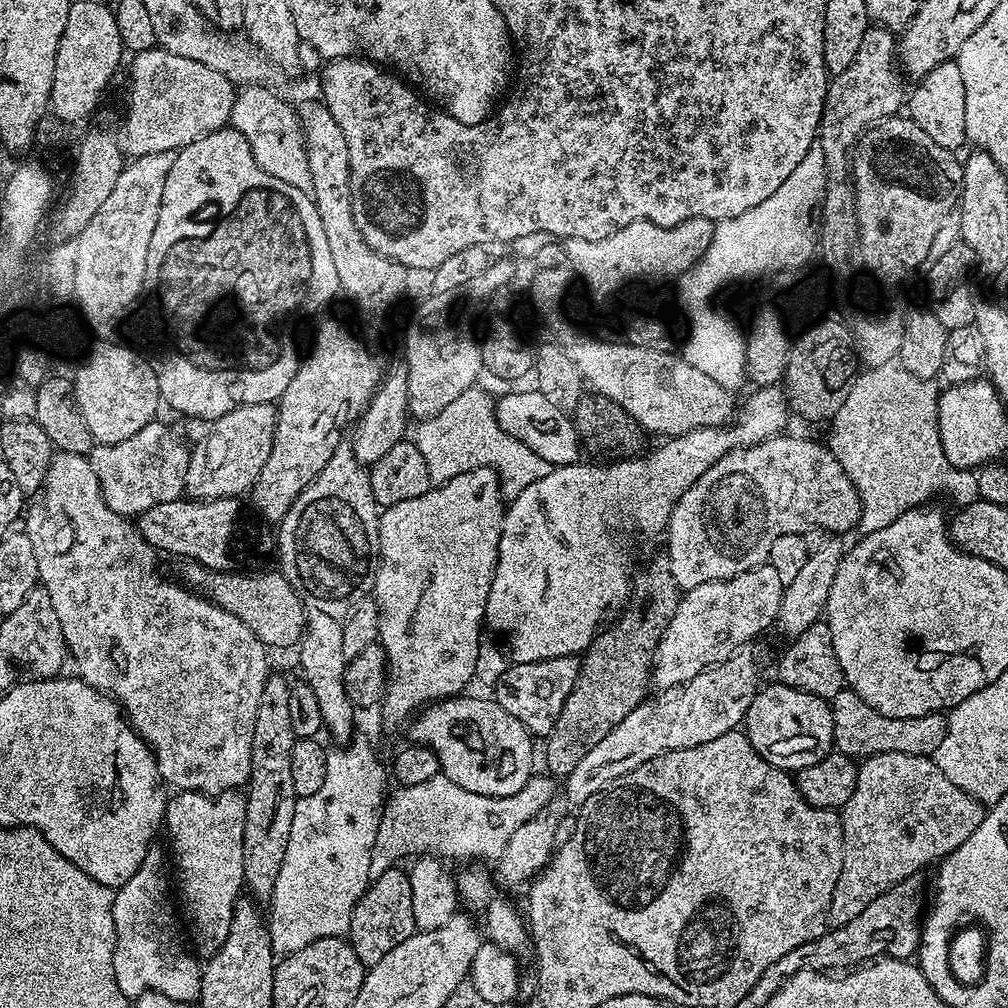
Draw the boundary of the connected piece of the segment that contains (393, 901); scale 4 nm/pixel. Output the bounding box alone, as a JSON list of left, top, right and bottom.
[346,866,415,966]

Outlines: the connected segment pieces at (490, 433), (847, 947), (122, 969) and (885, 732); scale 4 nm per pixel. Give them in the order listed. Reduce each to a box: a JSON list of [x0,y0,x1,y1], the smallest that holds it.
[[414,386,522,486],[804,880,922,962],[112,846,202,1006],[830,690,948,758]]

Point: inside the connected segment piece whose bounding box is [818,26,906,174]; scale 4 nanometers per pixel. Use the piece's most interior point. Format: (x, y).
(868, 91)

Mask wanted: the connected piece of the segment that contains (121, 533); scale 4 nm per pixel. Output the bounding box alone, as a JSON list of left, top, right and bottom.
[31,451,270,794]

